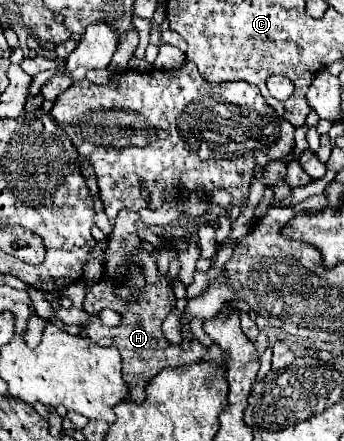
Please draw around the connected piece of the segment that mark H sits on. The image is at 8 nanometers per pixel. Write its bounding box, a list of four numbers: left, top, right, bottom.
[84,250,206,402]

